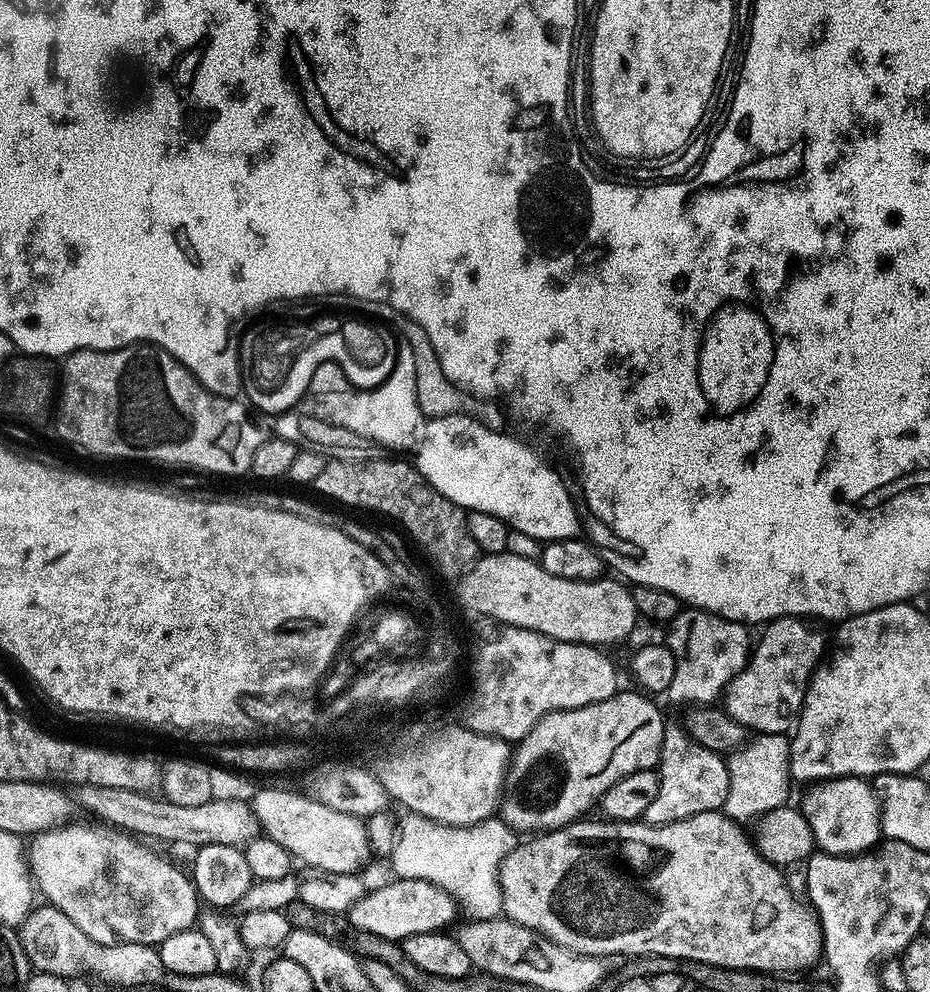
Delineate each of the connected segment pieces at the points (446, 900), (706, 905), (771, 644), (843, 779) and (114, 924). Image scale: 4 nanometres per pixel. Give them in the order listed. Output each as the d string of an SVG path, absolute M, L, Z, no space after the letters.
M392 878L381 888L365 891L348 909L346 919L356 927L357 933L369 932L387 940L402 942L407 936L426 934L445 929L457 919L458 906L451 896L447 896L438 886L425 880L402 880Z
M717 810L714 812L703 812L702 814L694 814L690 818L682 818L675 820L669 824L645 824L643 822L603 822L604 824L595 824L594 821L588 820L589 818L581 818L573 823L565 824L562 828L553 827L551 830L541 831L539 834L533 835L528 838L524 844L523 842L517 843L514 850L510 850L503 861L500 863L500 893L502 894L502 902L504 907L502 909L503 915L507 919L518 922L522 926L532 928L536 932L542 933L546 938L550 938L558 946L569 948L578 956L606 956L615 958L621 952L624 958L641 957L641 956L669 956L670 959L678 959L683 962L688 960L697 960L698 962L712 963L714 966L735 968L735 969L749 969L755 970L758 973L769 974L796 974L799 968L808 968L816 959L821 959L824 950L824 931L820 928L820 918L814 911L811 903L799 900L798 897L792 893L792 888L788 885L788 880L783 876L781 869L777 865L771 864L770 861L764 857L761 852L756 848L755 843L743 832L741 825L737 821L730 819L729 816L724 815L723 811Z
M780 616L777 620L767 621L762 628L760 645L757 648L755 645L748 663L724 689L724 712L745 730L756 728L752 730L785 733L790 721L804 707L804 695L812 672L826 652L826 640L804 624L807 623L798 616Z
M836 774L828 779L832 780L821 778L815 781L804 801L798 804L812 831L815 847L836 855L859 854L873 849L882 836L880 802L873 785L867 779L847 774Z
M61 826L50 832L33 835L32 849L27 849L26 860L35 887L44 891L43 899L66 914L83 934L88 934L95 943L126 942L159 946L166 938L170 938L170 934L189 931L197 923L196 885L185 873L183 876L176 869L179 867L171 859L142 848L135 844L135 839L116 830L103 832L100 828L72 827Z

